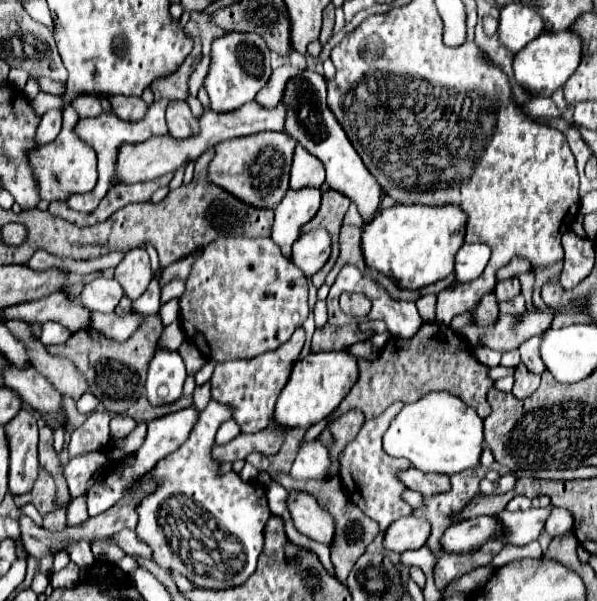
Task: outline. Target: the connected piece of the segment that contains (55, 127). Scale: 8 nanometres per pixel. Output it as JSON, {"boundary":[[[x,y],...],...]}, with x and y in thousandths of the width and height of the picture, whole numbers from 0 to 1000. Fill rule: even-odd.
{"boundary":[[[87,181],[87,185],[74,188],[67,211],[64,211],[64,238],[77,241],[77,238],[90,235],[97,228],[101,215],[104,215],[104,185]]]}

